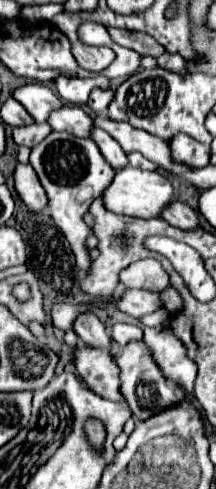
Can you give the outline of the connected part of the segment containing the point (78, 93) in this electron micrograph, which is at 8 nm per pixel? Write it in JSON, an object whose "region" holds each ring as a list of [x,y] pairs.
{"region":[[[58,76],[54,80],[56,90],[60,94],[60,98],[66,104],[76,104],[76,106],[84,106],[88,102],[90,90],[92,88],[108,88],[110,80],[106,80],[104,76],[92,76],[92,78],[70,78],[70,76]]]}

